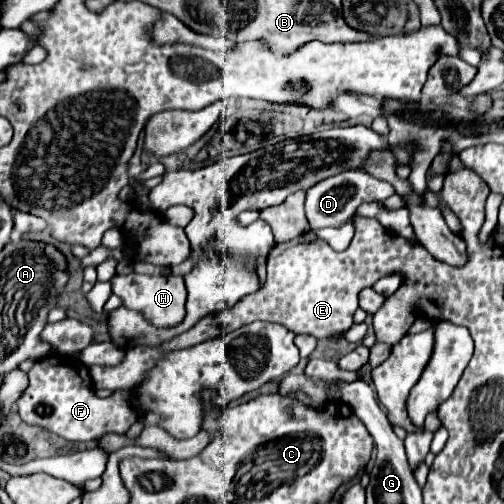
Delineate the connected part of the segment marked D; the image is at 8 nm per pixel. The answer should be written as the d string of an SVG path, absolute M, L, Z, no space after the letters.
M364 170L362 172L342 172L338 176L332 176L330 180L318 182L314 188L306 192L306 218L310 222L310 228L324 228L324 226L338 228L354 216L356 208L362 202L386 200L388 194L392 194L392 186L386 180L378 180Z

